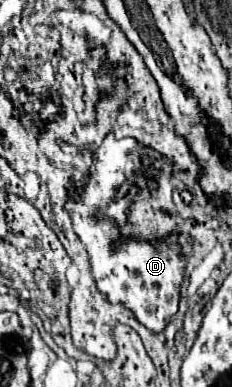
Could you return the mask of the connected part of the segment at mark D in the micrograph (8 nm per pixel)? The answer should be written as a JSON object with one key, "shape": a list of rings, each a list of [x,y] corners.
{"shape":[[[109,132],[93,152],[93,166],[89,176],[83,180],[81,196],[75,198],[75,184],[71,182],[71,198],[65,202],[65,212],[71,216],[73,232],[79,236],[89,254],[97,290],[111,304],[123,304],[131,310],[147,330],[159,334],[177,314],[179,286],[183,282],[187,260],[179,242],[149,242],[121,234],[121,228],[129,222],[127,214],[131,208],[131,194],[119,198],[117,190],[123,186],[137,186],[139,190],[153,192],[157,188],[155,178],[149,176],[149,170],[143,164],[145,156],[153,156],[155,160],[161,158],[159,152],[139,144],[135,138],[117,140],[113,132]]]}

